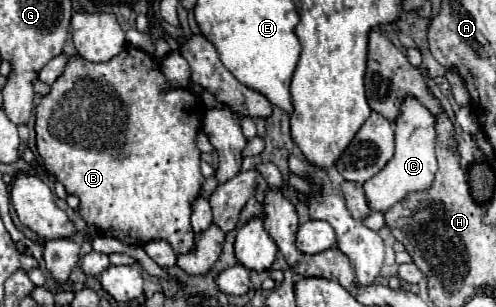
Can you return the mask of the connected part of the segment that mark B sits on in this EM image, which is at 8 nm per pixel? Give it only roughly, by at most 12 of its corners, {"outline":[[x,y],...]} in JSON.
{"outline":[[124,46],[36,106],[44,166],[124,244],[194,246],[202,100]]}

